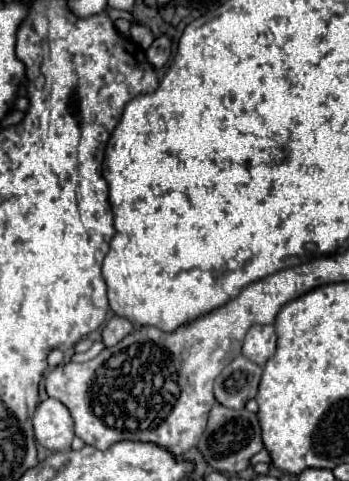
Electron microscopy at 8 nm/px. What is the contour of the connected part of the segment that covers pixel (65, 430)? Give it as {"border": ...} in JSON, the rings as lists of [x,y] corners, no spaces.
{"border":[[[47,397],[39,403],[35,415],[33,415],[33,427],[35,427],[35,439],[51,449],[51,451],[67,451],[71,449],[73,441],[73,419],[69,415],[69,409],[53,397]]]}

